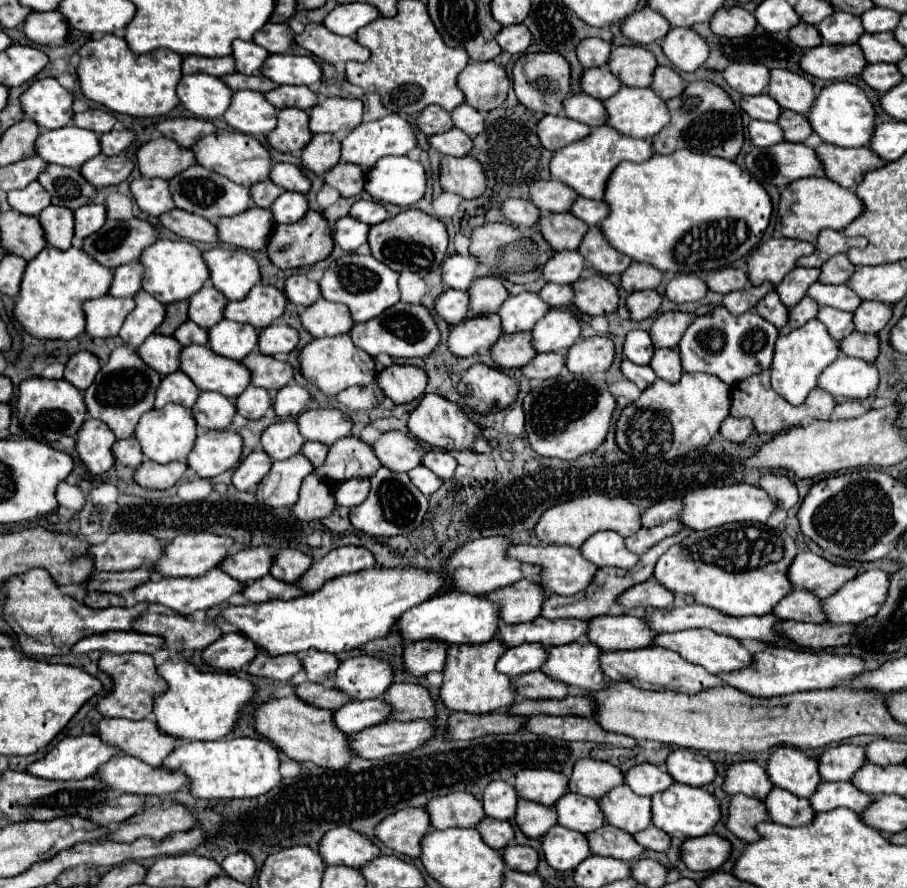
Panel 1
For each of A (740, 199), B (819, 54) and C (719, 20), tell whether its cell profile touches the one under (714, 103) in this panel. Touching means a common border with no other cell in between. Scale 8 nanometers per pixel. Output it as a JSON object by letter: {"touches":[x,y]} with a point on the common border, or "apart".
{"A":{"touches":[695,152]},"B":"apart","C":"apart"}

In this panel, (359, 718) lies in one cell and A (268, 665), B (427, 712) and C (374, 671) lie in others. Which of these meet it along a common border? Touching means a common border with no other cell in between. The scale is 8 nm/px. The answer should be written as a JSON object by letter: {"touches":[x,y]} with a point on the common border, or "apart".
{"A":"apart","B":{"touches":[389,705]},"C":{"touches":[366,699]}}

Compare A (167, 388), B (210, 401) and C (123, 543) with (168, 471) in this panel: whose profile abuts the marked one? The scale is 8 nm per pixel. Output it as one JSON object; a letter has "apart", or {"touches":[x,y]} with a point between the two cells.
{"A":"apart","B":"apart","C":"apart"}

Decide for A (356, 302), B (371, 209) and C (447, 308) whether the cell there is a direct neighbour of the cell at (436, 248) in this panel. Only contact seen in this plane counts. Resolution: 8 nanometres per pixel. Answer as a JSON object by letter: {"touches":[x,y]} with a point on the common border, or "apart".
{"A":{"touches":[385,264]},"B":{"touches":[380,222]},"C":"apart"}

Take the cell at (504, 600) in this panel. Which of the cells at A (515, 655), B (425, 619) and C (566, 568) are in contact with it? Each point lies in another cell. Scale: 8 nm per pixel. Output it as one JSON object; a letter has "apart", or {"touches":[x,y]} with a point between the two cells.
{"A":"apart","B":{"touches":[495,603]},"C":{"touches":[541,586]}}

